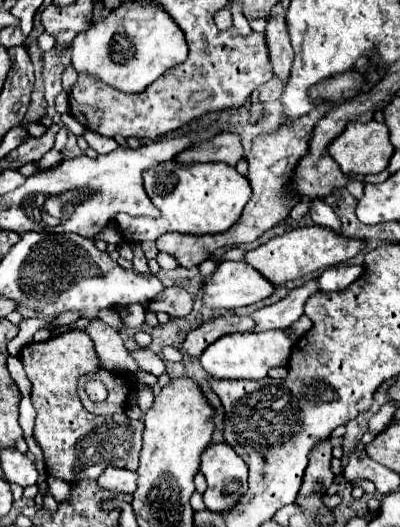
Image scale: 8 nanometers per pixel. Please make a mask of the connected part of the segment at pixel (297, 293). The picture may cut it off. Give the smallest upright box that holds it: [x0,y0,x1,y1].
[250,280,316,332]

